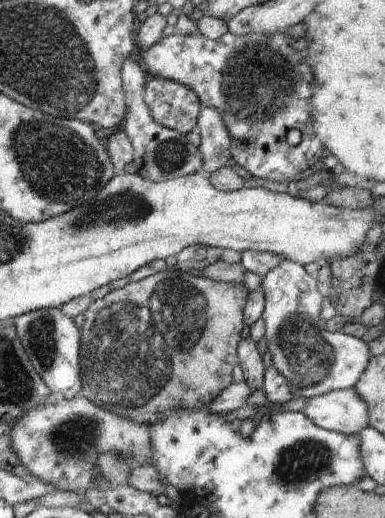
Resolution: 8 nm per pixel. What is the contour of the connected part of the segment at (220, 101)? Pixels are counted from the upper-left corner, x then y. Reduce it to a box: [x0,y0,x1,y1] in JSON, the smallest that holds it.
[139,30,325,182]

